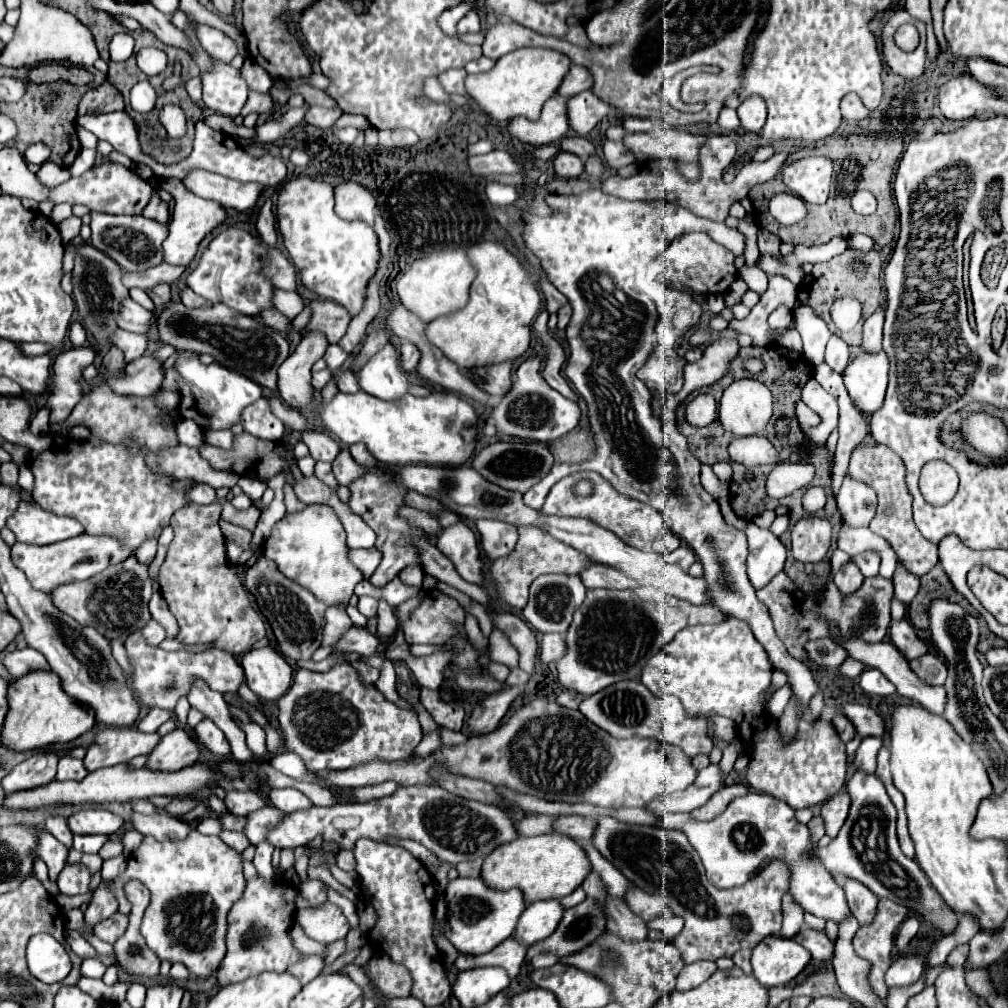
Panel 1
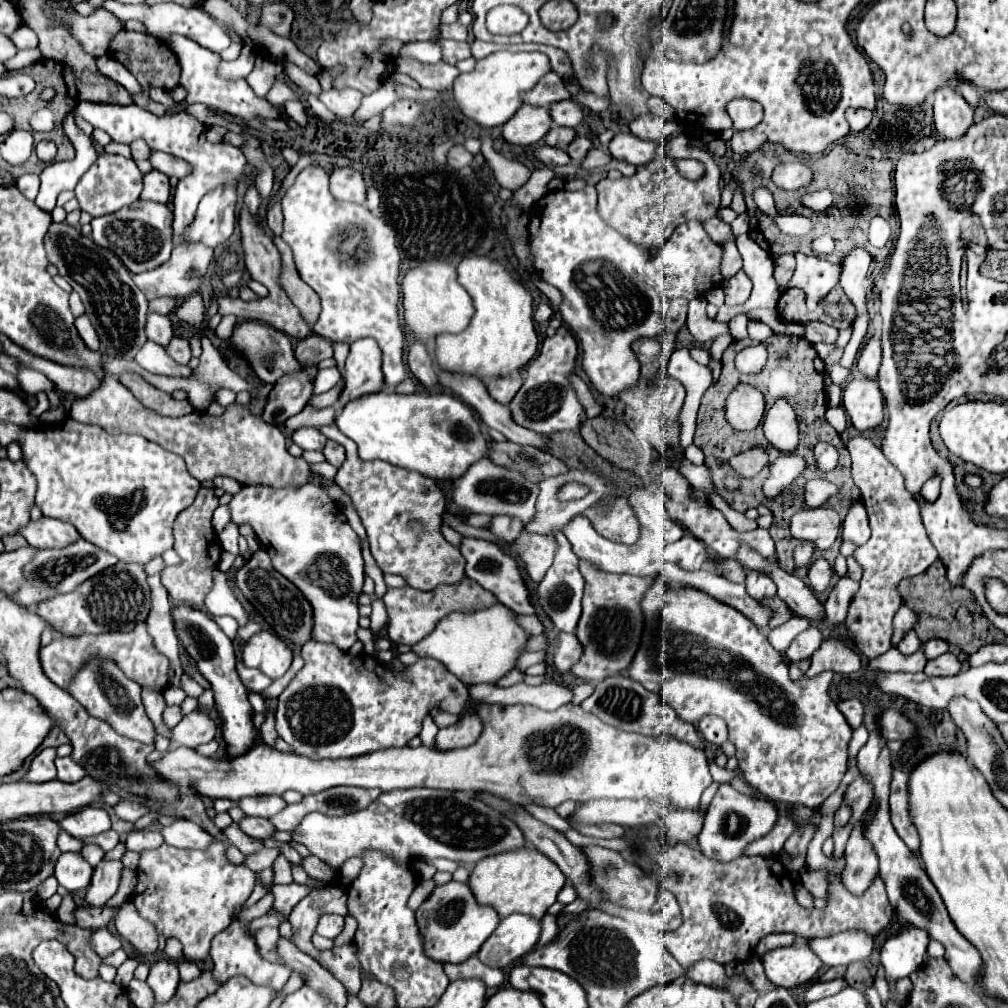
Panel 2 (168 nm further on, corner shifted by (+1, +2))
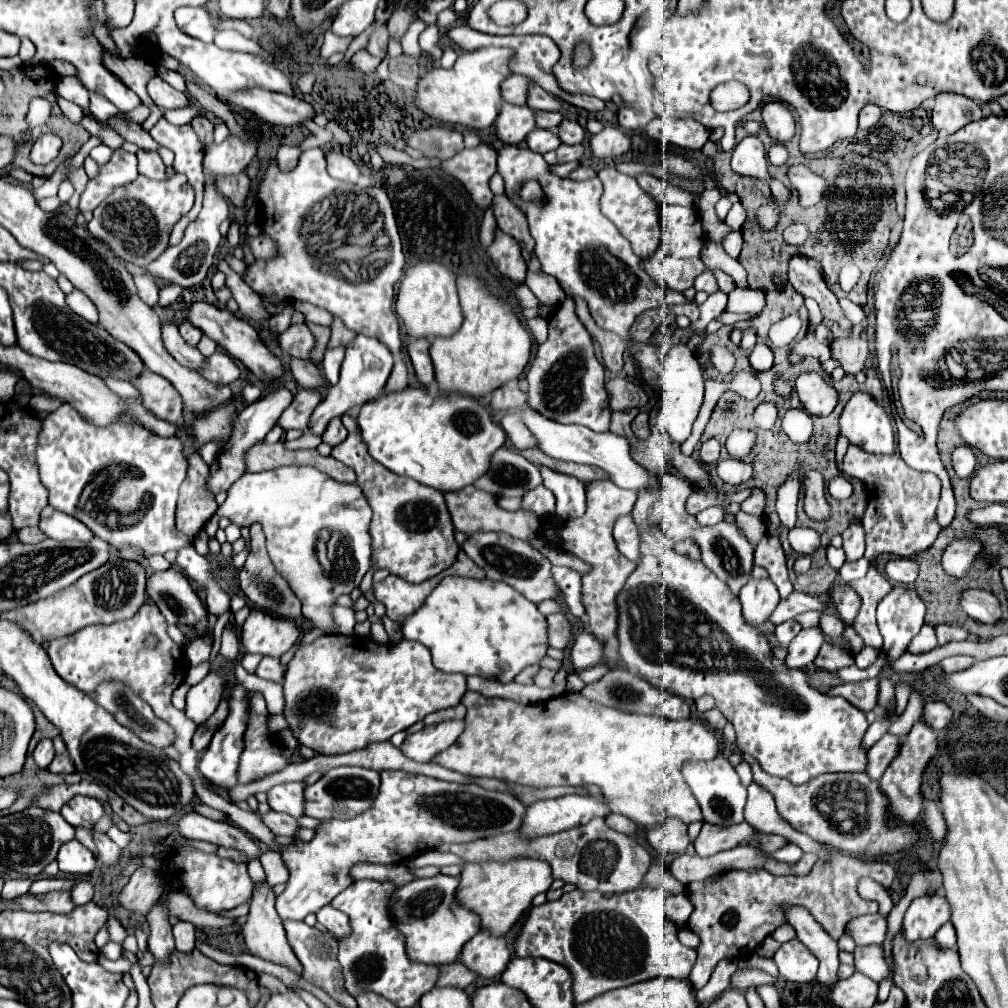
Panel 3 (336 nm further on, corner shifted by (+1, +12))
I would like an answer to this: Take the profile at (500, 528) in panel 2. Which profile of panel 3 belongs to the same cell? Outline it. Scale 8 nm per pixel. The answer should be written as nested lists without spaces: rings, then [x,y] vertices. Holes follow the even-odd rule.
[[[543,484],[527,492],[523,498],[523,510],[531,510],[539,516],[555,516],[555,496]]]

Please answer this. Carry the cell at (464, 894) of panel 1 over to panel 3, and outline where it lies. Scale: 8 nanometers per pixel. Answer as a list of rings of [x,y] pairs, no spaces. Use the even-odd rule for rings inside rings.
[[[431,876],[411,880],[393,892],[393,922],[397,930],[405,936],[407,956],[417,960],[419,964],[449,964],[459,958],[461,948],[467,940],[471,940],[479,930],[479,916],[461,908],[455,900],[455,888],[459,886],[459,878],[455,876]]]

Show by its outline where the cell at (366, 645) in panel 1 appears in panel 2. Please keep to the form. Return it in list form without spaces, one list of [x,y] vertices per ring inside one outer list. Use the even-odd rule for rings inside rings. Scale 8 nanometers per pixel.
[[[243,486],[229,502],[235,524],[251,524],[261,548],[267,550],[277,572],[291,580],[311,602],[315,612],[313,640],[331,640],[339,650],[353,646],[359,630],[359,610],[355,596],[363,586],[363,558],[357,534],[345,514],[317,486],[269,488]]]

